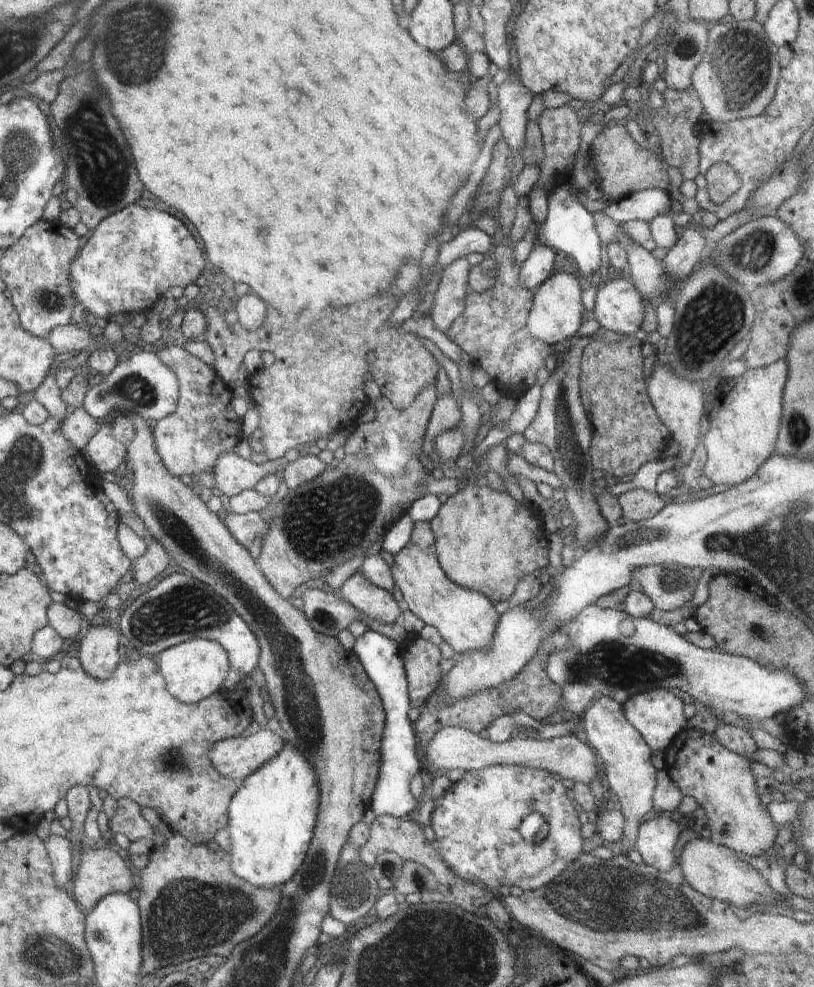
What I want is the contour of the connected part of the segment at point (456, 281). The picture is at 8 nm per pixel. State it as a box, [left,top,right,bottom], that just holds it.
[432,259,471,334]

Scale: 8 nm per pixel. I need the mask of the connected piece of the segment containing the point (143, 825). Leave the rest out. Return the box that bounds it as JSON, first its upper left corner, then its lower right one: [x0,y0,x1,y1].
[108,798,155,842]

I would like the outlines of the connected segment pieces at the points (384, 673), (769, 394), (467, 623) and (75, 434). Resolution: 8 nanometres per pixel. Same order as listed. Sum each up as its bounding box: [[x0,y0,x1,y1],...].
[[352,630,424,817],[702,360,787,487],[390,522,500,656],[62,407,101,450]]

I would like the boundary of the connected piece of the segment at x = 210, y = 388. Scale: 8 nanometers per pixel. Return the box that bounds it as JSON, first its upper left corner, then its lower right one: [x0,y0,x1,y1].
[152,346,246,479]

